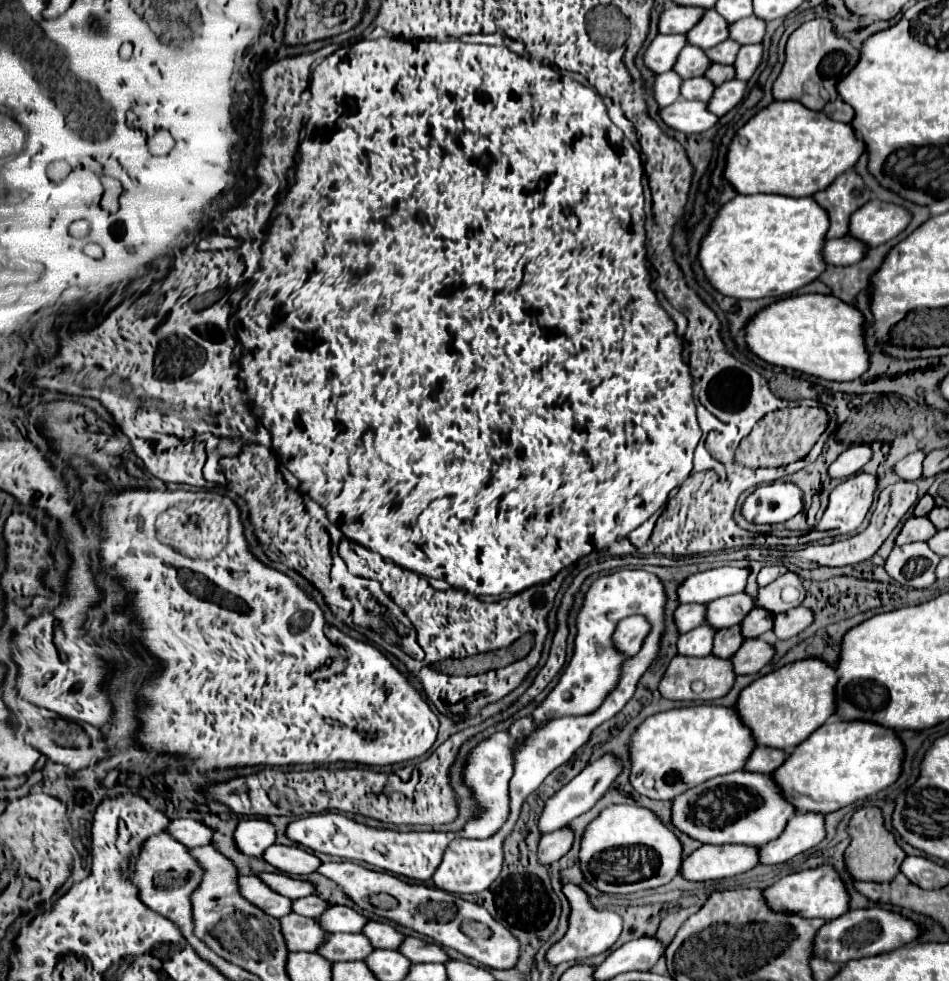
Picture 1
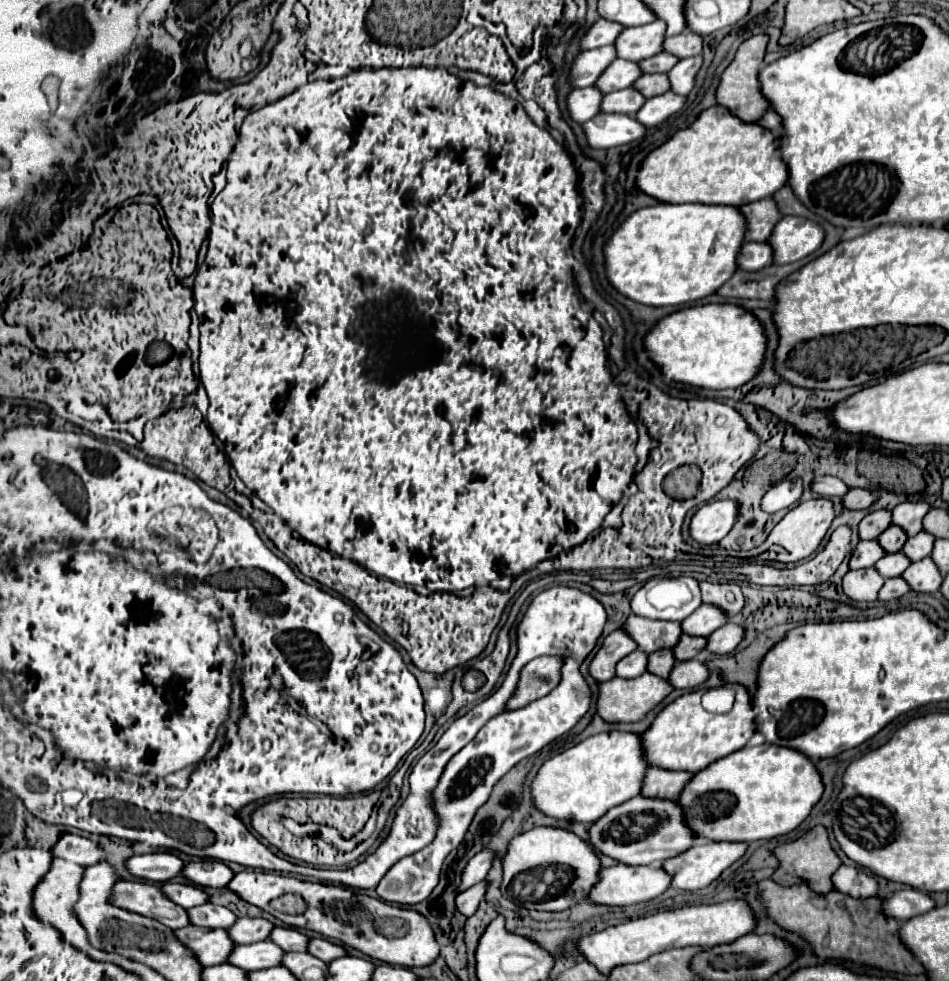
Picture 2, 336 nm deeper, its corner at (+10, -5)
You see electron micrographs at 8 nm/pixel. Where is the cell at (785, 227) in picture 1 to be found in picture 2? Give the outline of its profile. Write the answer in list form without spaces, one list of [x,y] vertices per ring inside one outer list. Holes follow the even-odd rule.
[[[658,203],[628,215],[604,243],[604,275],[612,289],[636,303],[652,307],[686,305],[712,295],[736,271],[736,255],[742,241],[742,215],[728,205]]]

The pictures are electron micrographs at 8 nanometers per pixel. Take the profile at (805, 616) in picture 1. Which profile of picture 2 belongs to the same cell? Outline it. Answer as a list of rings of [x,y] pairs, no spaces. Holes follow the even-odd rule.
[[[724,623],[722,627],[718,627],[716,631],[712,631],[706,637],[706,651],[714,653],[714,655],[726,655],[730,653],[744,637],[742,627],[734,625],[734,623]]]

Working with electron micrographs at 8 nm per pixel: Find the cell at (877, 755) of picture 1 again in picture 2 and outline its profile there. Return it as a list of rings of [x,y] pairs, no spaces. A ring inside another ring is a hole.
[[[755,734],[742,749],[696,771],[674,801],[682,803],[686,825],[698,839],[752,843],[796,829],[818,803],[820,795],[820,775],[810,759],[788,747],[770,745],[762,735]]]

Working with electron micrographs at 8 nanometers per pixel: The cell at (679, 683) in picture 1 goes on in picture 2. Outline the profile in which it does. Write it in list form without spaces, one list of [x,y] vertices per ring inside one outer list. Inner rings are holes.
[[[642,673],[634,679],[610,679],[598,683],[598,699],[596,699],[596,715],[602,717],[606,723],[630,723],[640,721],[652,707],[656,707],[672,687],[666,683],[666,679],[660,679],[652,673]]]

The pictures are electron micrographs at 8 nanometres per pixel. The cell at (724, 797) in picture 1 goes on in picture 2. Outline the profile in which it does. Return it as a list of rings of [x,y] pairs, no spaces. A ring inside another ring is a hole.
[[[632,797],[626,803],[610,809],[608,813],[604,813],[598,821],[594,821],[588,827],[588,835],[590,837],[586,843],[596,853],[616,859],[618,863],[624,863],[624,865],[658,865],[662,863],[662,859],[670,859],[682,853],[686,847],[692,847],[696,841],[694,833],[686,827],[682,809],[672,799],[646,799],[646,797]]]

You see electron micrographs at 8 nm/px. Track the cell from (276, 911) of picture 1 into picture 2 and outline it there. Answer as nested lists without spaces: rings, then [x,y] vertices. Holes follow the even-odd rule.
[[[118,881],[112,887],[110,903],[118,909],[152,917],[170,929],[178,929],[188,923],[186,909],[174,905],[166,895],[162,895],[160,885],[144,881]]]

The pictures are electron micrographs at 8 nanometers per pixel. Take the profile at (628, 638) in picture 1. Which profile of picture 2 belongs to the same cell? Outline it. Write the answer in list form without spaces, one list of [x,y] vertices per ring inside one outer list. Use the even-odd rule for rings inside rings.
[[[538,657],[530,661],[520,671],[520,679],[514,695],[508,699],[504,711],[514,711],[532,703],[544,695],[548,695],[558,685],[558,673],[562,667],[562,659],[554,657]]]

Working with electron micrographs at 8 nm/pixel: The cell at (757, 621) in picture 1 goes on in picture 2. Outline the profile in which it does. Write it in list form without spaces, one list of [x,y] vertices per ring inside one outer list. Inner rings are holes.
[[[682,635],[678,645],[672,647],[672,653],[674,653],[674,659],[676,661],[688,661],[692,657],[696,657],[696,653],[702,651],[704,647],[704,637],[690,637],[690,635]]]

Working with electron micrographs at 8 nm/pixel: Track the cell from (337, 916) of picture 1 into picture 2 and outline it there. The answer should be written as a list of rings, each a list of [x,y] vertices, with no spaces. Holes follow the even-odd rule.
[[[240,917],[230,929],[226,929],[226,933],[232,943],[254,943],[254,941],[264,941],[272,929],[274,925],[266,919]]]

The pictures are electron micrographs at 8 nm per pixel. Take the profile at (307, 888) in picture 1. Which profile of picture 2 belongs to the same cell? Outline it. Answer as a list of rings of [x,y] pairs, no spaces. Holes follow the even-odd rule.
[[[164,883],[160,885],[160,891],[178,907],[190,909],[196,905],[202,905],[208,901],[208,895],[204,891],[200,891],[194,885],[186,885],[186,883]]]

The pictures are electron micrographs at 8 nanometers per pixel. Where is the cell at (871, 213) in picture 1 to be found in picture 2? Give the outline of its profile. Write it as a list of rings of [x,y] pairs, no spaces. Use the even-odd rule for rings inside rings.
[[[784,217],[780,219],[772,235],[768,237],[768,245],[772,247],[774,265],[784,265],[798,261],[810,253],[814,253],[824,241],[824,231],[818,223],[808,221],[804,217]]]

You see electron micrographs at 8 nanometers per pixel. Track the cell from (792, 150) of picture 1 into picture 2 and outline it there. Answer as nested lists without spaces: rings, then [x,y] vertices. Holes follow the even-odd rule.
[[[714,105],[702,111],[690,127],[678,131],[666,143],[644,157],[636,173],[636,187],[652,199],[664,203],[706,203],[740,207],[770,197],[788,179],[788,167],[776,151],[776,139],[778,137],[772,135],[768,129],[758,127],[756,123],[742,123],[736,115],[730,115],[726,107]]]

